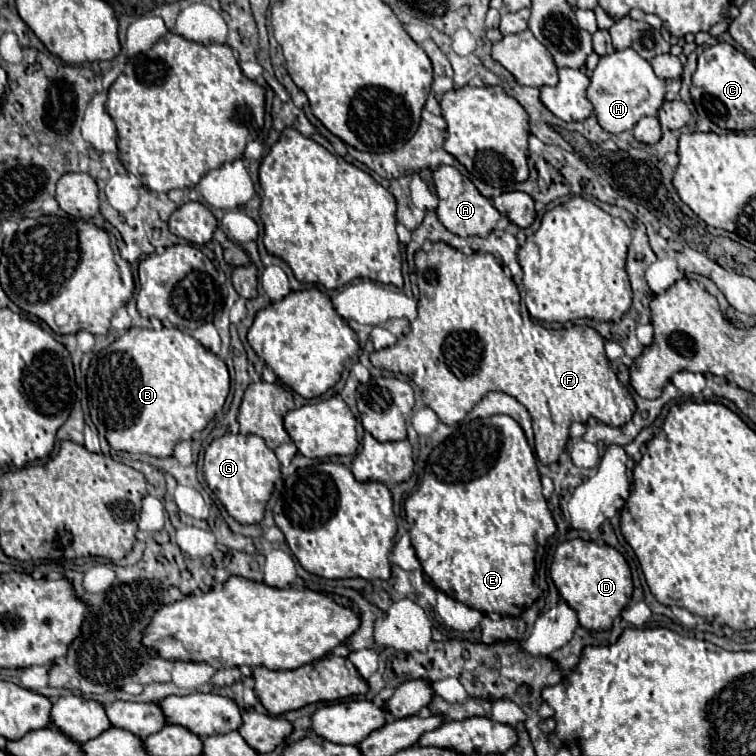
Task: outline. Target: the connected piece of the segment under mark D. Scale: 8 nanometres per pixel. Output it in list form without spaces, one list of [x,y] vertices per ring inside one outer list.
[[[580,538],[562,542],[554,552],[550,576],[566,604],[576,610],[578,622],[586,630],[608,630],[614,618],[620,616],[620,612],[632,598],[630,568],[622,554],[608,544],[600,546],[596,542],[586,542]]]

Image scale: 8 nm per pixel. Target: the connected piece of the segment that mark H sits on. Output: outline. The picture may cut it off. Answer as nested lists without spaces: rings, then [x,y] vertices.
[[[632,48],[602,56],[596,70],[592,72],[588,86],[588,100],[594,104],[598,124],[612,134],[632,130],[640,118],[654,116],[664,102],[664,94],[664,80],[660,80],[654,74],[650,62],[638,56],[638,52],[634,52]]]

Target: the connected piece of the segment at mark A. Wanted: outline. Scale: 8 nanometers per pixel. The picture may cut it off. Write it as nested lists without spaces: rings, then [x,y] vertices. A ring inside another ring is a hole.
[[[452,166],[436,168],[436,172],[432,172],[432,182],[436,188],[436,196],[438,196],[438,208],[436,208],[438,220],[450,232],[454,232],[458,236],[488,236],[496,228],[496,222],[502,218],[502,214],[456,168],[452,168]]]

